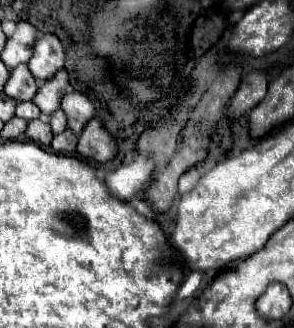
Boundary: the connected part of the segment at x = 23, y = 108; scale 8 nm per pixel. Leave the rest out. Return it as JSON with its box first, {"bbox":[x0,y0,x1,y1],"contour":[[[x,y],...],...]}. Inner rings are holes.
{"bbox":[16,101,42,121],"contour":[[[20,101],[16,105],[16,115],[26,119],[26,121],[32,121],[32,119],[38,119],[42,113],[40,113],[40,109],[32,101]]]}

